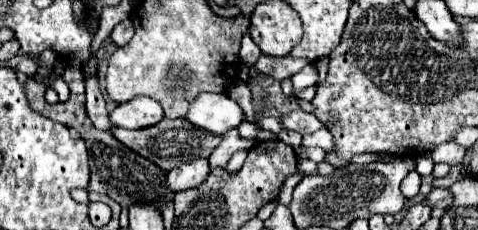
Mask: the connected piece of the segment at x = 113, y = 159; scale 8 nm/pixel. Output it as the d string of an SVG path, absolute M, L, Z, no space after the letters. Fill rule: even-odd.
M67 65L65 83L69 85L71 95L69 95L69 99L65 103L55 103L55 105L49 105L45 101L46 86L39 83L39 81L35 81L33 77L25 83L23 89L25 89L25 95L27 95L29 107L33 111L41 113L43 117L51 117L53 121L59 121L59 123L63 123L67 127L73 127L85 139L87 149L89 149L89 163L91 163L89 189L95 191L95 193L109 195L121 207L129 207L129 205L135 205L135 203L147 203L147 205L161 207L161 197L171 197L173 199L173 193L165 187L167 173L163 169L157 169L155 163L151 163L149 159L137 155L129 147L121 145L111 133L99 131L99 129L93 127L93 123L91 123L91 119L89 119L89 115L85 111L85 79L83 79L81 69L77 69L77 65Z

